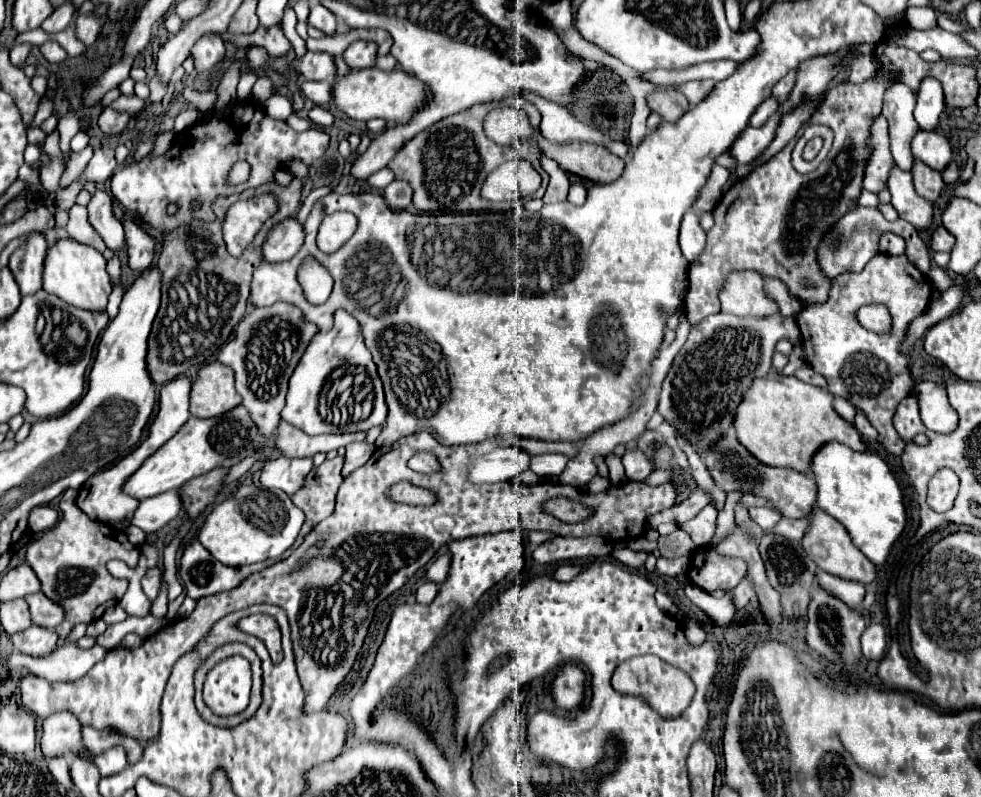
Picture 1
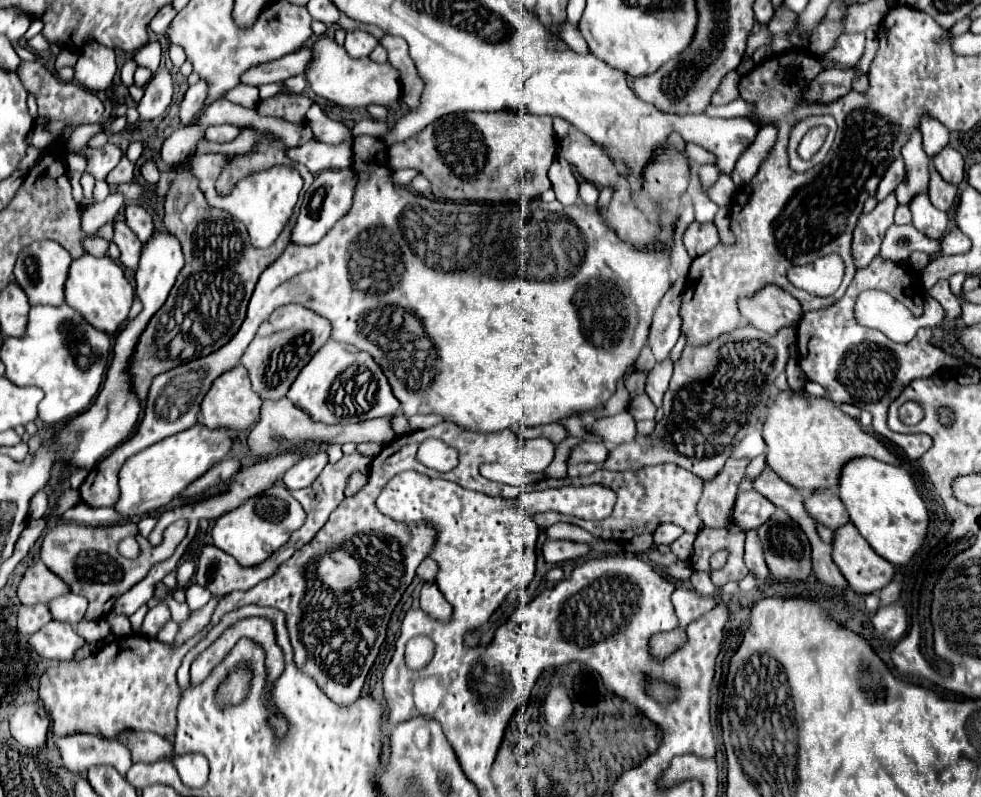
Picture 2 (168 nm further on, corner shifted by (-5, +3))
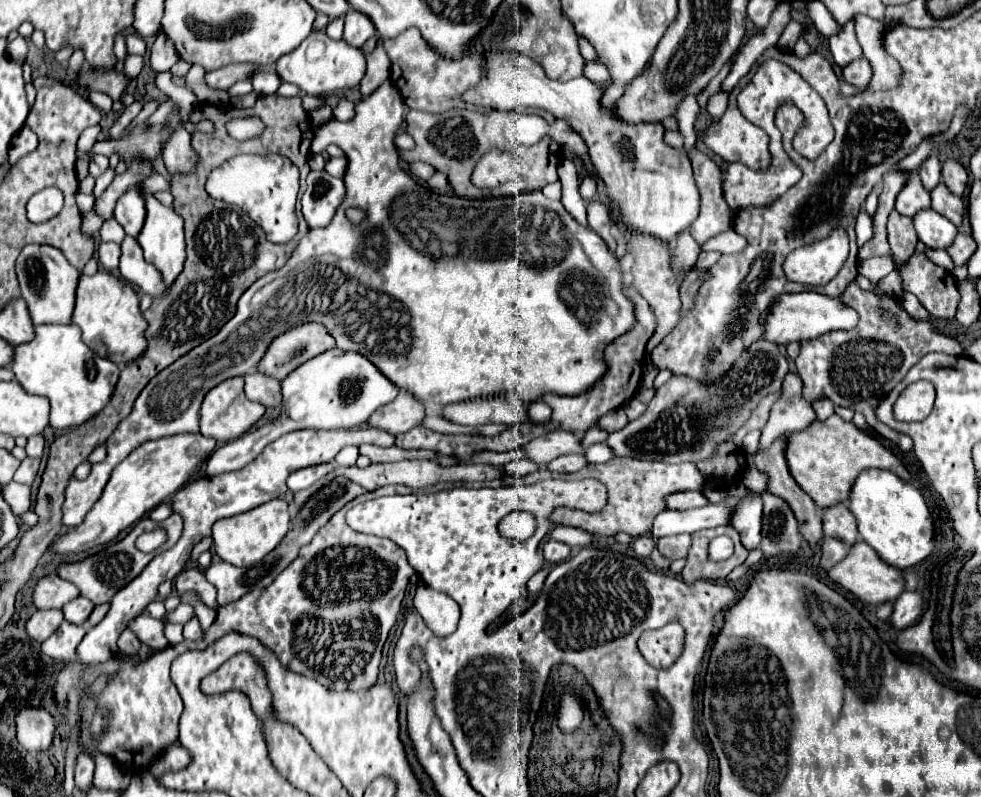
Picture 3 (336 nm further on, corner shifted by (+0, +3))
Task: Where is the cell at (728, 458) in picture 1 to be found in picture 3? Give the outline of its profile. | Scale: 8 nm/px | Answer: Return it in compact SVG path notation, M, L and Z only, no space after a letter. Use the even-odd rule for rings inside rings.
M838 503L838 505L822 509L820 513L822 513L822 525L824 525L826 537L836 537L844 541L846 545L852 545L858 541L856 519L852 517L848 505Z

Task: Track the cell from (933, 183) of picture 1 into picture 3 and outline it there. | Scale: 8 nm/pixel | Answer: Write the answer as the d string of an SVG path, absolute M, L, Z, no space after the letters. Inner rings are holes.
M940 181L932 191L932 209L938 211L940 215L948 217L954 225L960 225L962 223L962 215L964 215L964 203L958 195L950 193L948 187Z

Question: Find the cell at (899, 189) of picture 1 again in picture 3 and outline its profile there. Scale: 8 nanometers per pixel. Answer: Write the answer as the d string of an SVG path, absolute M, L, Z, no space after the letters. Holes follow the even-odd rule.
M922 209L912 219L916 235L926 247L946 249L956 237L956 225L952 225L946 217L942 217L934 209Z

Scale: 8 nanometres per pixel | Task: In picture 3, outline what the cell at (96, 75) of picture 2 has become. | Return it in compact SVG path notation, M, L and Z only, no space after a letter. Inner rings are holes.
M88 91L88 99L90 99L100 111L112 110L112 99L110 99L106 93L100 93L100 91Z

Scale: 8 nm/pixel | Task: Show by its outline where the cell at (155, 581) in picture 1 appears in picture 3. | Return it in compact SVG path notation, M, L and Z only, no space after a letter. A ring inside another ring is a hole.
M192 617L192 619L184 625L184 637L186 637L186 639L200 639L200 637L204 637L204 631L202 631L202 627L200 627L200 623L198 623L196 617Z

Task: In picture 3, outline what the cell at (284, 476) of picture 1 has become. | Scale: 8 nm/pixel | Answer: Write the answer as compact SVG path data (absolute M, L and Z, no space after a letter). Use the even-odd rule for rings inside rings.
M330 461L330 463L320 463L320 465L312 465L312 467L304 467L300 471L294 471L288 477L288 489L294 493L300 489L306 489L306 487L314 485L318 479L322 479L324 475L328 475L332 469L334 469L334 463Z

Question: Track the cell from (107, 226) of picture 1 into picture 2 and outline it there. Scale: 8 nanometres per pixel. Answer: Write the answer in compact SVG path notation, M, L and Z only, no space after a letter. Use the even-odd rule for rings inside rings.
M117 221L115 223L115 237L113 241L117 243L119 251L121 251L121 263L127 267L127 269L137 269L139 265L139 255L141 255L141 241L137 239L137 235L127 227L125 221Z

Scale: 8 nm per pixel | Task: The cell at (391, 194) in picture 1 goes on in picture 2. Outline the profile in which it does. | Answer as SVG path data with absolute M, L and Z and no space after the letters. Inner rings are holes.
M419 175L413 183L411 183L411 189L419 195L425 195L425 197L431 197L431 183L429 179L425 179L423 175Z

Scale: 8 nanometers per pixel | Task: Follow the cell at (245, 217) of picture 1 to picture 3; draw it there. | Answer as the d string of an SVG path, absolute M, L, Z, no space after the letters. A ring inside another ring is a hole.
M238 155L210 173L206 193L218 201L240 207L258 227L264 229L268 241L284 243L298 231L298 219L294 213L298 181L296 165L282 155Z

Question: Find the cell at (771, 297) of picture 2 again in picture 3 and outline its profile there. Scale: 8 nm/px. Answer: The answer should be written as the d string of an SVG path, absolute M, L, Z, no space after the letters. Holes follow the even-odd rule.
M804 291L794 295L778 295L774 297L772 305L766 311L766 329L764 339L772 341L776 345L786 345L792 341L802 339L814 339L828 331L836 329L854 329L858 323L858 313L854 309L848 309L840 299L832 299L826 295L820 295L816 291Z

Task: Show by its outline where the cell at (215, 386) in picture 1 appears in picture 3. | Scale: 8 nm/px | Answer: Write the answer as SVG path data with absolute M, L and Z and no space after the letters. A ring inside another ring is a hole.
M232 377L206 393L200 409L200 433L216 439L218 443L228 443L232 439L238 439L256 421L260 421L264 411L266 411L264 405L254 403L244 395L244 377Z

